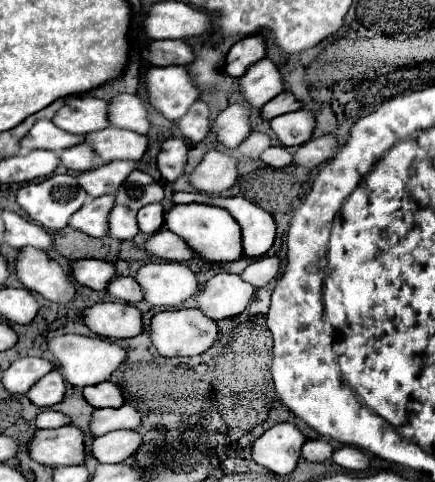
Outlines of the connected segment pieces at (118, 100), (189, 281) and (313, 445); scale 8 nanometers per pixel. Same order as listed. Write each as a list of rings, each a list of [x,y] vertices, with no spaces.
[[[117,94],[109,100],[109,126],[133,130],[137,134],[147,134],[149,120],[145,104],[135,94]]]
[[[147,262],[137,270],[135,280],[145,292],[145,302],[159,308],[179,306],[199,290],[191,268],[179,262]]]
[[[319,438],[319,440],[307,440],[303,444],[303,458],[309,462],[325,462],[331,458],[333,454],[333,446],[329,440]]]

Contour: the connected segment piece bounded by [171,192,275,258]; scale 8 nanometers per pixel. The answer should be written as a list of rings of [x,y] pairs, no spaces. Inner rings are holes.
[[[175,192],[173,204],[211,204],[225,208],[241,226],[241,242],[243,242],[243,256],[259,258],[263,256],[275,240],[275,222],[269,212],[255,206],[247,198],[223,198],[223,196],[209,196],[201,192]]]

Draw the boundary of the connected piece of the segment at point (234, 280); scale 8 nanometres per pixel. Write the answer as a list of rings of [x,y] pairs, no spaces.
[[[215,274],[197,292],[197,308],[211,320],[223,320],[241,314],[249,298],[255,296],[255,286],[245,284],[237,274]]]

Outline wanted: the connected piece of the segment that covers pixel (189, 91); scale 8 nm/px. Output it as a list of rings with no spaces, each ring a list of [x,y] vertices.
[[[183,66],[149,68],[145,74],[145,90],[151,106],[167,120],[185,116],[189,106],[199,98],[199,92]]]

